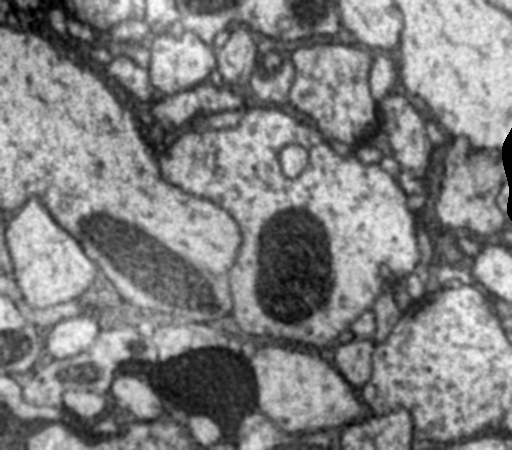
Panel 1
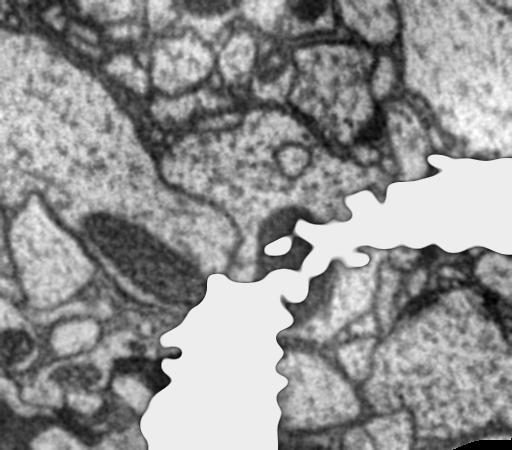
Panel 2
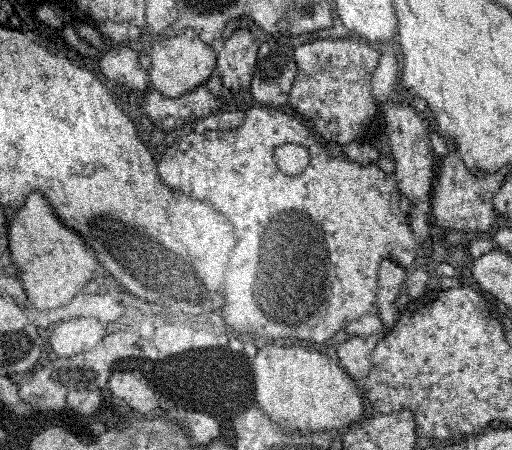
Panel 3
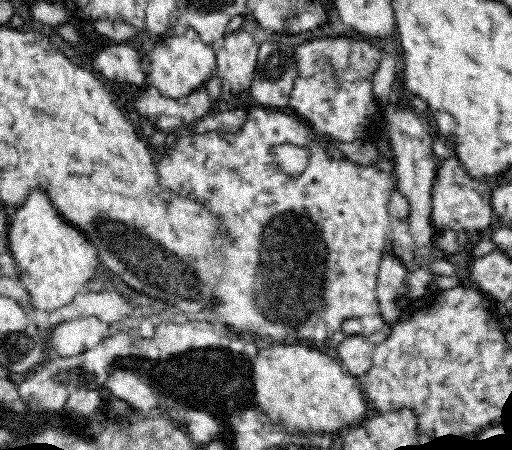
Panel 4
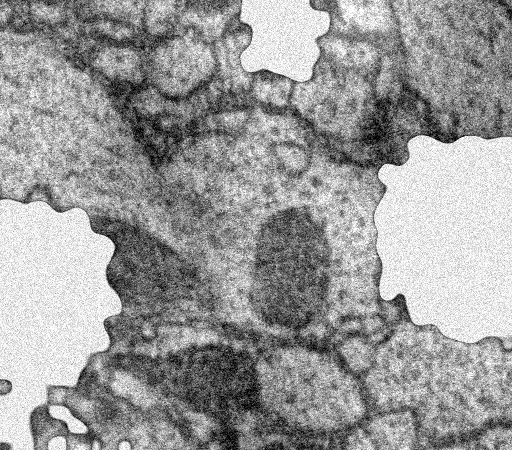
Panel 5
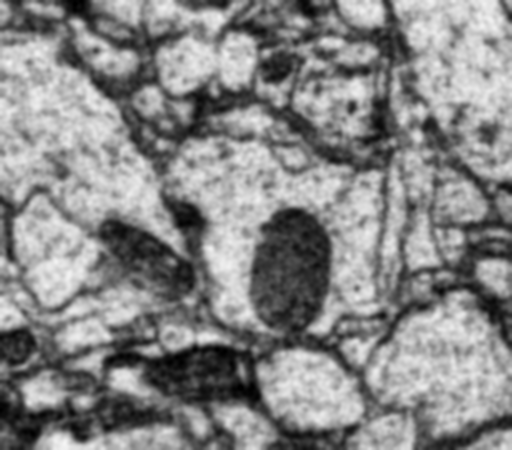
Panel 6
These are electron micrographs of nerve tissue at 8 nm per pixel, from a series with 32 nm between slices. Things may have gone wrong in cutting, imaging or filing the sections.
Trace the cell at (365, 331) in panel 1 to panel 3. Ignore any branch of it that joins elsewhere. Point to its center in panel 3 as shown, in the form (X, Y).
(366, 326)

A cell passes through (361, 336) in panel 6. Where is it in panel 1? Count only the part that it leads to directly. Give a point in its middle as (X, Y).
(353, 360)

